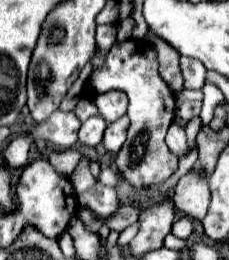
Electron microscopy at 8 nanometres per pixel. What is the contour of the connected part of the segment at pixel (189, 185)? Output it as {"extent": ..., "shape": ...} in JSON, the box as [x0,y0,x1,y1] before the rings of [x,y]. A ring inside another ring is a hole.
{"extent":[174,169,210,219],"shape":[[[196,169],[184,175],[174,189],[174,205],[192,219],[204,219],[210,201],[208,179]]]}

